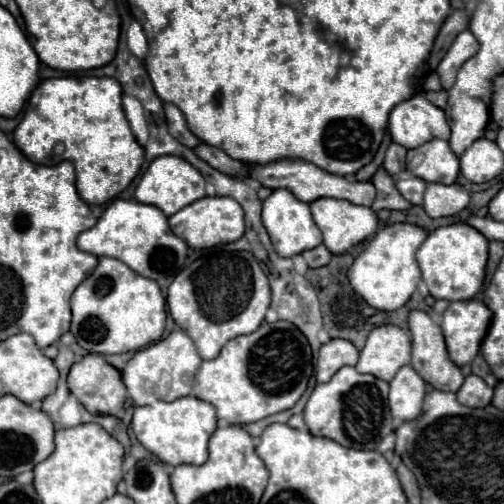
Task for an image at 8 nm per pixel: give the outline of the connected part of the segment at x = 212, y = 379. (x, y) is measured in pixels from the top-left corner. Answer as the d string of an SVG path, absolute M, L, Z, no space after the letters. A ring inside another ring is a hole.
M288 321L262 323L254 333L228 341L216 359L200 365L192 395L212 403L218 419L246 425L294 407L306 391L310 375L312 351L300 329Z

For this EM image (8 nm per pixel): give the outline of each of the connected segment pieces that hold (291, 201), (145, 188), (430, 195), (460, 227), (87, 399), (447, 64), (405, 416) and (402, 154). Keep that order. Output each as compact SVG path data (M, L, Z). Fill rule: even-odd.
M274 189L262 207L262 223L270 235L270 241L280 257L292 257L306 249L314 249L322 243L322 233L312 221L310 207L298 201L288 189Z
M156 157L136 187L136 201L154 205L154 207L162 209L168 217L174 215L176 211L180 211L182 207L202 199L204 195L206 195L204 177L188 161L182 161L182 157Z
M430 183L424 193L424 211L438 219L438 217L450 217L460 213L470 201L470 193L454 183L454 185L442 185L442 183Z
M454 223L434 229L416 251L416 259L422 271L422 281L426 283L434 299L446 301L474 299L484 281L488 261L488 241L474 227L466 223Z
M88 353L86 357L82 357L70 367L68 389L94 415L116 415L124 407L124 401L126 401L126 387L122 383L120 371L114 369L106 361L106 357L98 353Z
M464 29L452 43L452 47L448 49L448 53L444 55L444 59L438 65L438 77L442 87L448 91L454 85L456 73L458 69L480 49L478 39L470 33L470 29Z
M404 365L390 381L388 405L396 421L412 421L422 413L422 399L426 395L426 383L410 367Z
M390 143L382 167L384 167L390 175L404 173L404 161L406 161L406 149L404 149L402 145L398 145L398 143Z

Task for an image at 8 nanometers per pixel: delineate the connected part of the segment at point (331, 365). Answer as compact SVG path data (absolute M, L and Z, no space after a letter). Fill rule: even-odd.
M332 339L320 349L318 357L318 369L316 369L316 379L318 383L330 381L330 377L344 365L356 365L358 361L358 349L350 345L346 339Z

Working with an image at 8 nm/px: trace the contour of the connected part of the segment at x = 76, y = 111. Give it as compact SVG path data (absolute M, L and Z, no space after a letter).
M58 77L42 81L28 101L26 113L20 125L14 129L14 143L28 161L38 165L58 165L60 161L72 161L76 172L78 195L88 205L106 205L118 193L122 193L138 175L144 163L144 149L138 145L128 119L122 109L122 87L112 77Z

